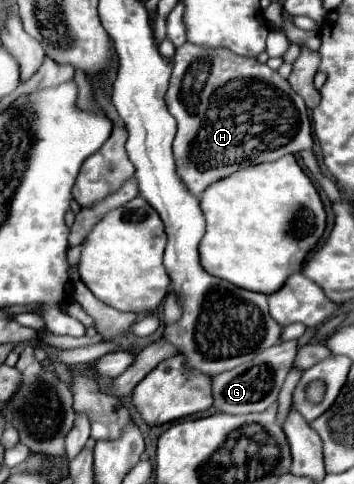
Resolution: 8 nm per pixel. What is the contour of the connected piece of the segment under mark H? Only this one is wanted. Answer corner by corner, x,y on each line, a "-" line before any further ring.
189,41
177,47
165,103
169,113
177,119
177,137
173,141
177,173
195,197
199,197
211,183
217,183
235,171
277,161
283,155
297,155
313,147
311,123
305,103
291,89
291,85
277,71
269,69
257,59
235,55
225,47
209,49

